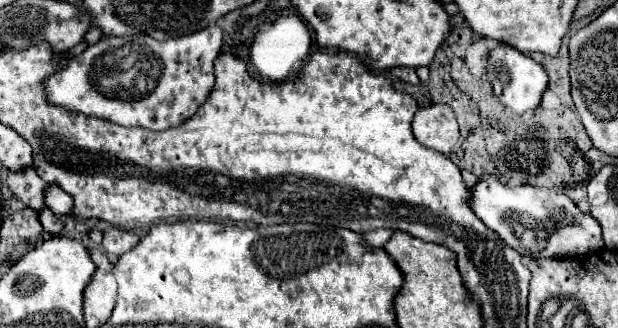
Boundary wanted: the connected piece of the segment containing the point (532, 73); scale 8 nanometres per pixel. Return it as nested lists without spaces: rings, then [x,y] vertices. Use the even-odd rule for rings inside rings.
[[[498,42],[498,46],[490,50],[486,76],[488,76],[488,82],[492,84],[498,100],[512,114],[518,114],[518,116],[522,116],[528,110],[536,110],[540,106],[542,94],[548,86],[548,76],[544,72],[544,68],[538,62],[534,62],[530,56],[522,54],[516,48],[510,48],[510,44],[504,44],[504,42]]]

